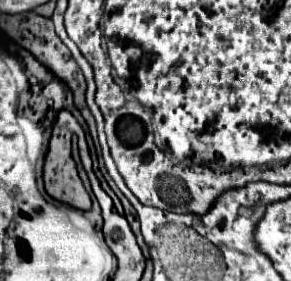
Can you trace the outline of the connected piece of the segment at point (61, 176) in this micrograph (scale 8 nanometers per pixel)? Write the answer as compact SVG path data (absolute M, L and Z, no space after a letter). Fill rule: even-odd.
M62 110L58 114L58 120L54 124L54 130L52 130L52 140L50 140L50 150L46 154L46 164L44 164L44 188L46 192L58 200L58 202L64 202L64 204L70 204L78 210L90 210L92 208L92 200L90 200L90 194L86 192L80 176L78 176L78 170L76 170L76 162L72 158L72 150L70 150L70 142L72 142L72 136L78 136L82 142L82 150L86 148L86 138L84 138L84 132L80 128L80 124L76 122L76 118L68 112L68 110Z

